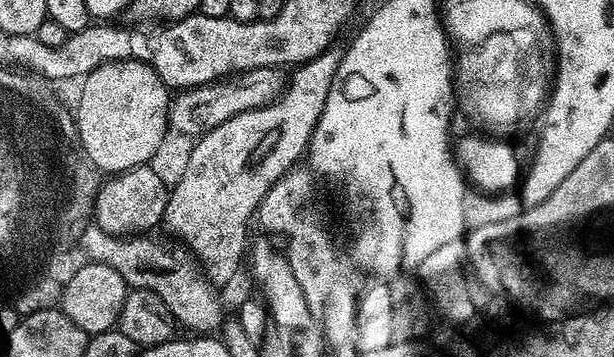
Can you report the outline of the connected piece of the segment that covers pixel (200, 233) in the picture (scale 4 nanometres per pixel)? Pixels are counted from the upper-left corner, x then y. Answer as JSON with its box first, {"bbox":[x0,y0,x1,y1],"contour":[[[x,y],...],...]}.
{"bbox":[164,47,341,287],"contour":[[[330,47],[324,53],[318,54],[317,57],[310,61],[304,61],[301,65],[296,66],[292,70],[291,76],[288,78],[285,88],[281,92],[281,96],[274,99],[258,109],[248,109],[239,115],[235,115],[231,119],[227,119],[223,123],[219,123],[219,127],[215,127],[211,131],[207,131],[201,137],[196,138],[193,142],[193,150],[191,151],[191,159],[187,159],[187,167],[183,170],[183,175],[179,179],[179,183],[171,186],[169,191],[169,202],[165,208],[164,228],[169,228],[171,232],[177,236],[176,240],[180,244],[192,249],[194,257],[201,262],[208,278],[213,282],[214,286],[222,287],[236,273],[242,272],[243,262],[247,257],[247,241],[245,245],[245,236],[249,233],[249,221],[254,220],[257,204],[261,202],[261,196],[274,185],[277,180],[285,174],[286,169],[294,168],[298,164],[297,161],[306,156],[309,148],[309,139],[315,131],[315,123],[319,123],[319,115],[323,111],[323,103],[327,103],[327,91],[331,91],[331,79],[335,79],[335,71],[341,62],[341,53],[336,48]]]}

